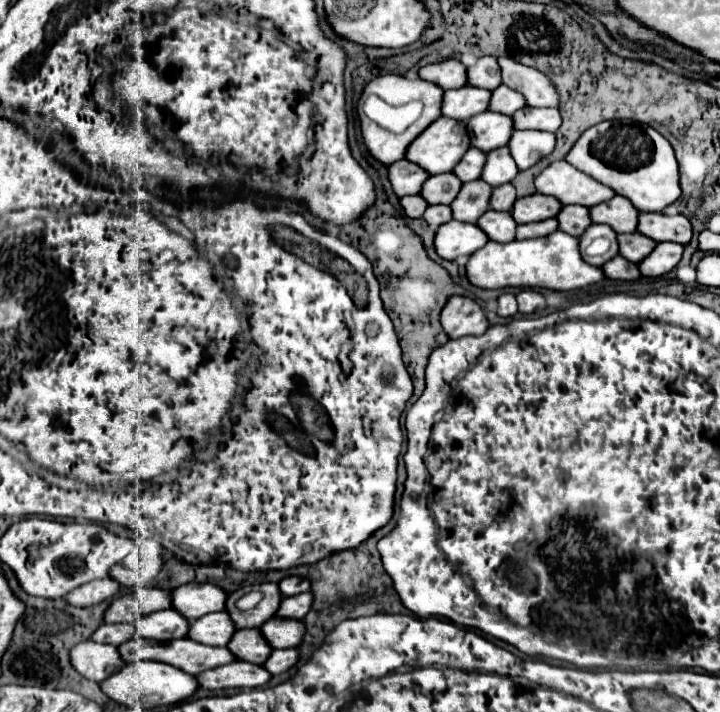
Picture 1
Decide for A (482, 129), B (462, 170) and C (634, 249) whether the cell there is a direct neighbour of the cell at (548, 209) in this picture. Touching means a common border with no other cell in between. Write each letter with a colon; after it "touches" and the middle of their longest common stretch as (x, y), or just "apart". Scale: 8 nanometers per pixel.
A: apart
B: apart
C: apart

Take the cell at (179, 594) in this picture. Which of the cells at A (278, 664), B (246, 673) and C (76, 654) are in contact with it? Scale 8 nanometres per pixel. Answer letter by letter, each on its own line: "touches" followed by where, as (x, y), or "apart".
A: apart
B: apart
C: apart

